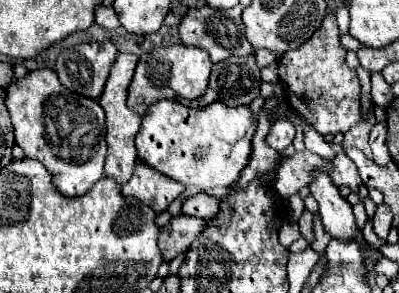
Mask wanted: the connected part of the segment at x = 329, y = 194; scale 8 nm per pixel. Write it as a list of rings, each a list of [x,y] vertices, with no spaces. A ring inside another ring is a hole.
[[[317,174],[317,178],[313,180],[313,186],[309,186],[309,190],[315,196],[315,200],[319,202],[319,214],[323,218],[325,232],[331,238],[341,240],[341,242],[355,240],[367,258],[373,258],[373,256],[383,258],[383,254],[379,250],[369,248],[361,230],[355,224],[351,204],[345,198],[341,198],[339,190],[329,182],[329,178],[325,178],[325,174]]]

